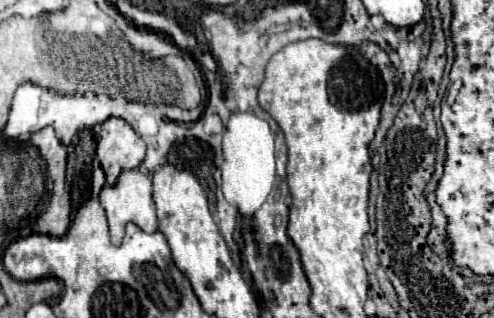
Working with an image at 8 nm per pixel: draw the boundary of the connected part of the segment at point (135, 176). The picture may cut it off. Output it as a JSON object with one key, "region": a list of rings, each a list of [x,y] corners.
{"region":[[[124,170],[114,186],[104,184],[100,192],[100,204],[106,210],[108,226],[110,226],[110,238],[112,244],[118,246],[124,236],[124,226],[128,222],[134,222],[144,232],[152,234],[158,230],[158,218],[156,218],[156,206],[152,200],[152,178],[148,174],[142,174],[140,170]]]}

